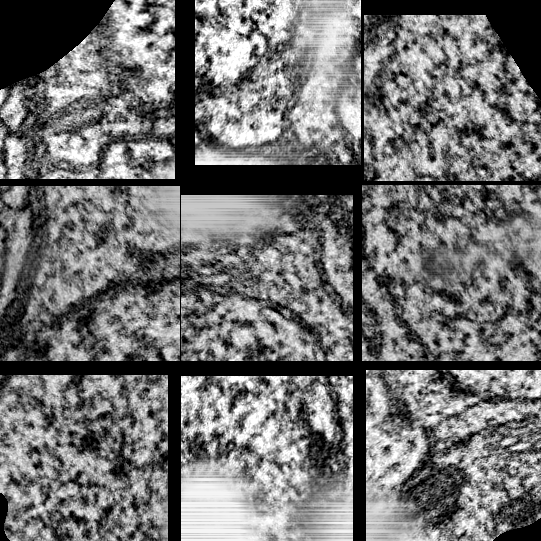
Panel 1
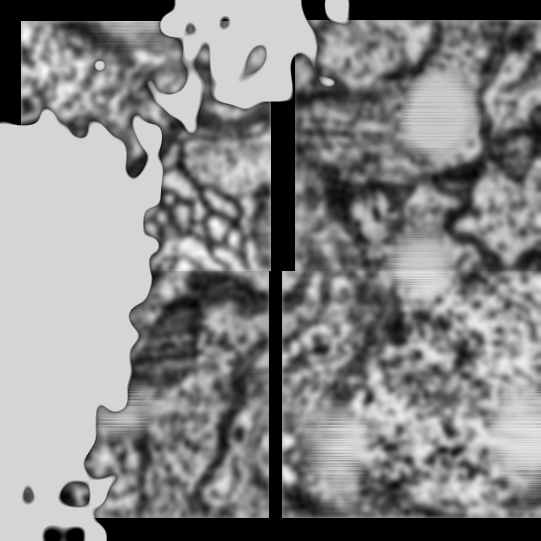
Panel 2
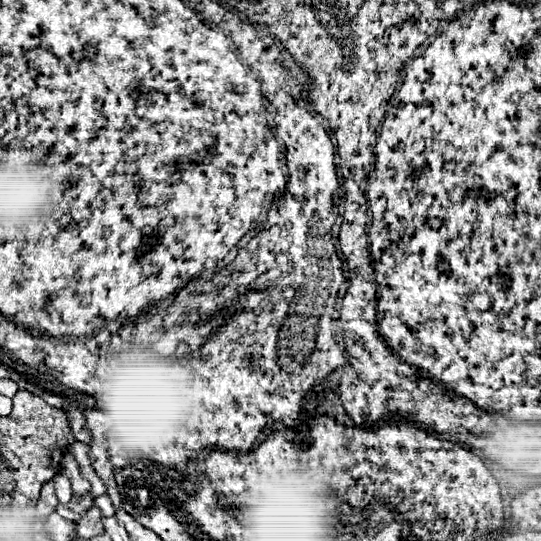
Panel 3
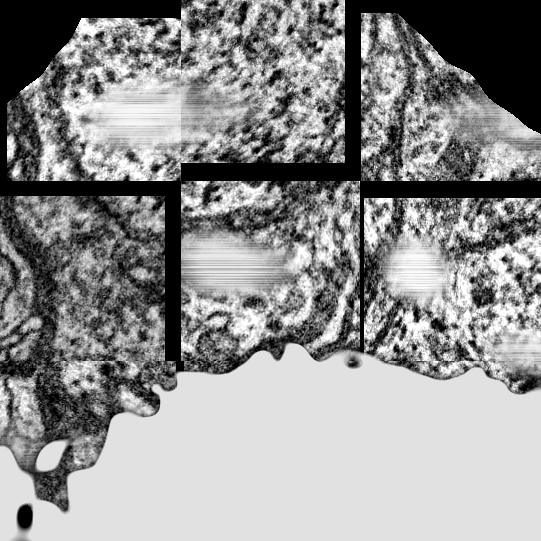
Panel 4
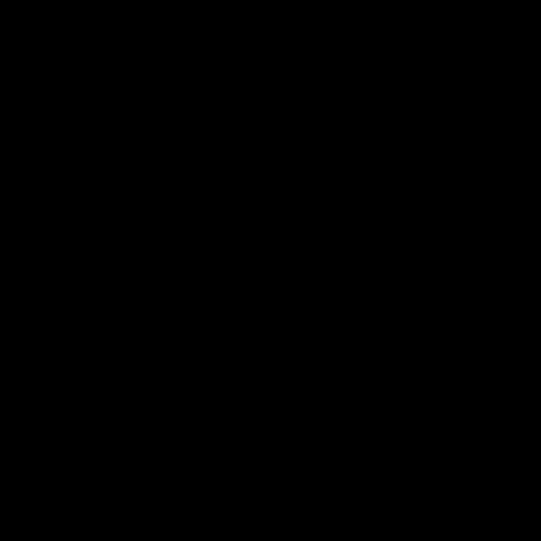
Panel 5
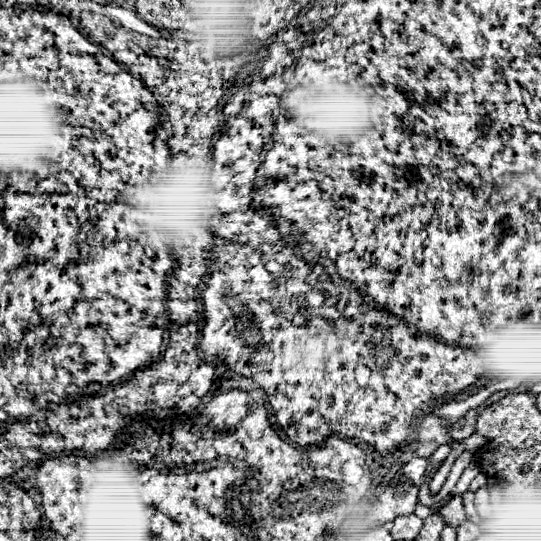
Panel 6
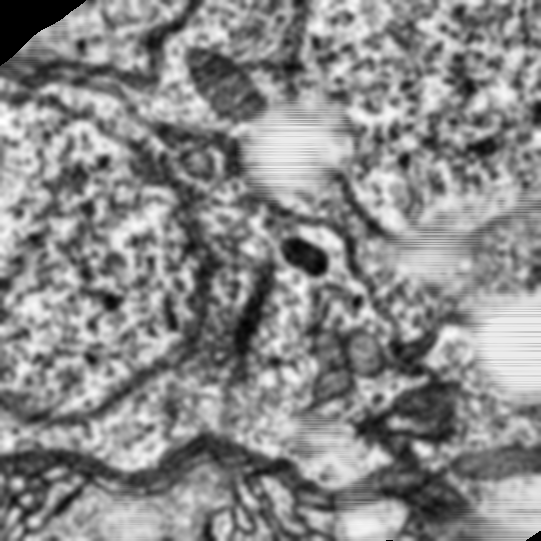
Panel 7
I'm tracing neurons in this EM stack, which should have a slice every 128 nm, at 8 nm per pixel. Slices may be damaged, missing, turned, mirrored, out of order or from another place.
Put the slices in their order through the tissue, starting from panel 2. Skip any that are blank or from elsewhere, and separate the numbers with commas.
2, 7, 4, 3, 6, 1

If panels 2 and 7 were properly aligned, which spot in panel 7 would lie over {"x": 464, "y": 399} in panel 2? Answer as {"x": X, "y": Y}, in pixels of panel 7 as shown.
{"x": 60, "y": 271}

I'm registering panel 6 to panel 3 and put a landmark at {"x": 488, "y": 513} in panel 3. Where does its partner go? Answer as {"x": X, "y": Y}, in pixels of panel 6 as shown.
{"x": 62, "y": 509}

